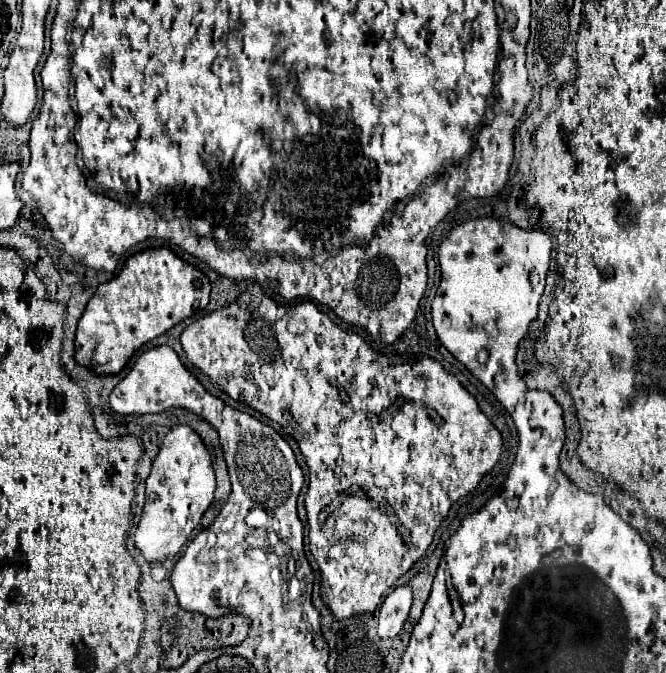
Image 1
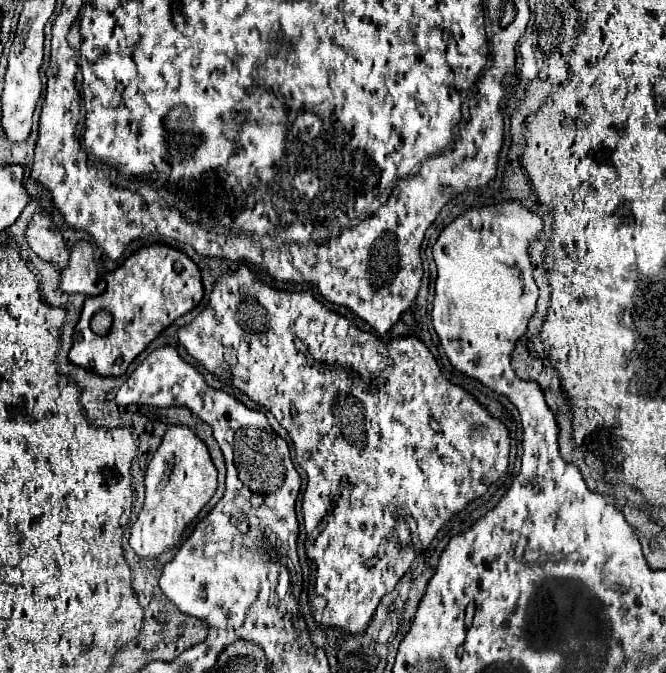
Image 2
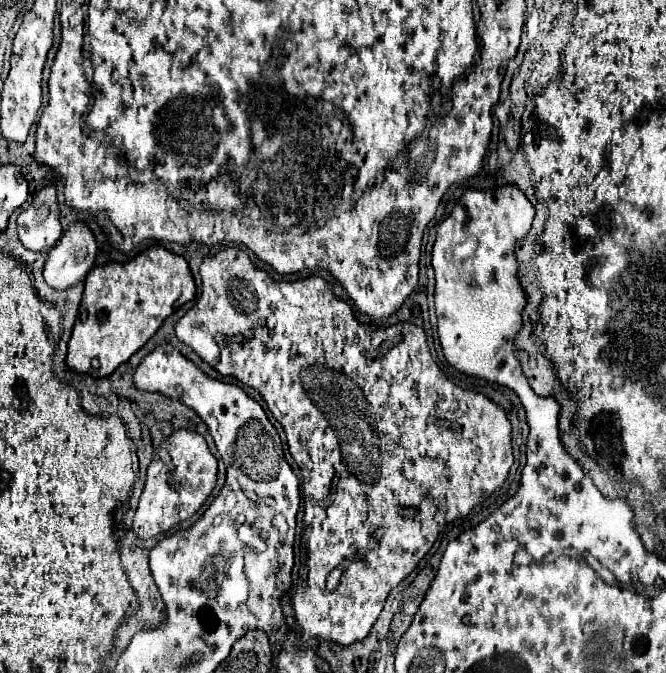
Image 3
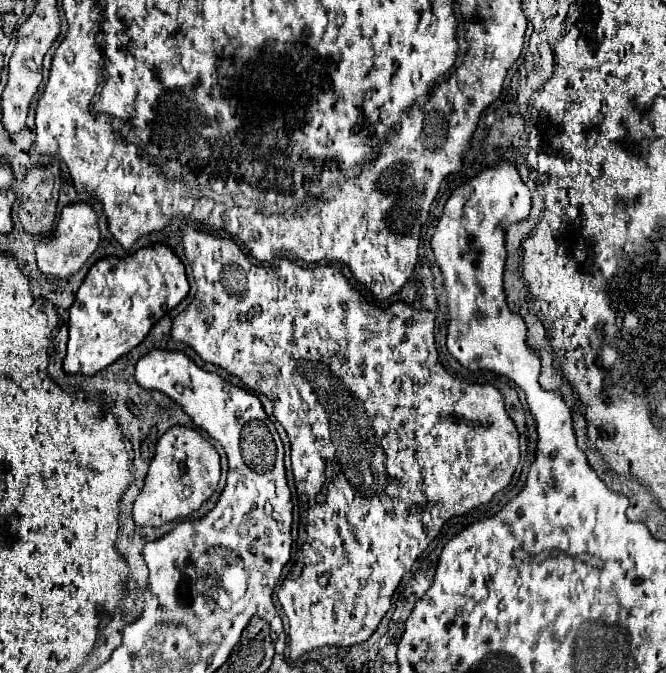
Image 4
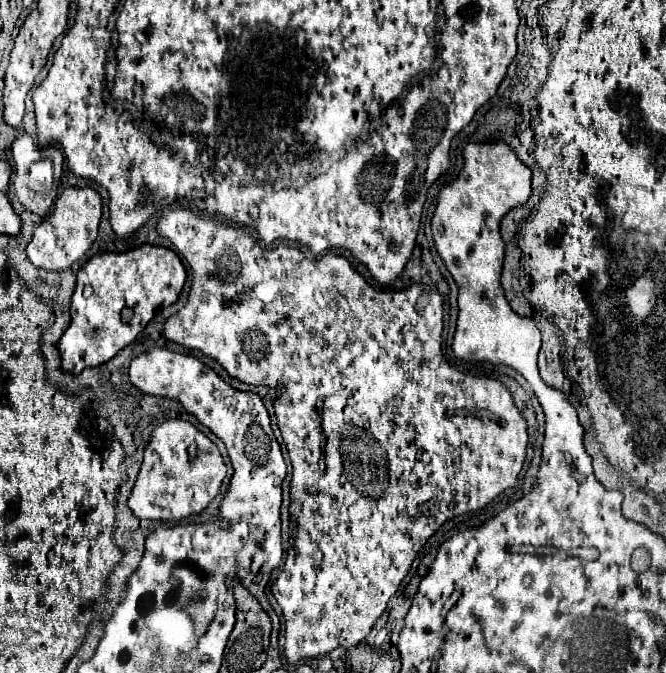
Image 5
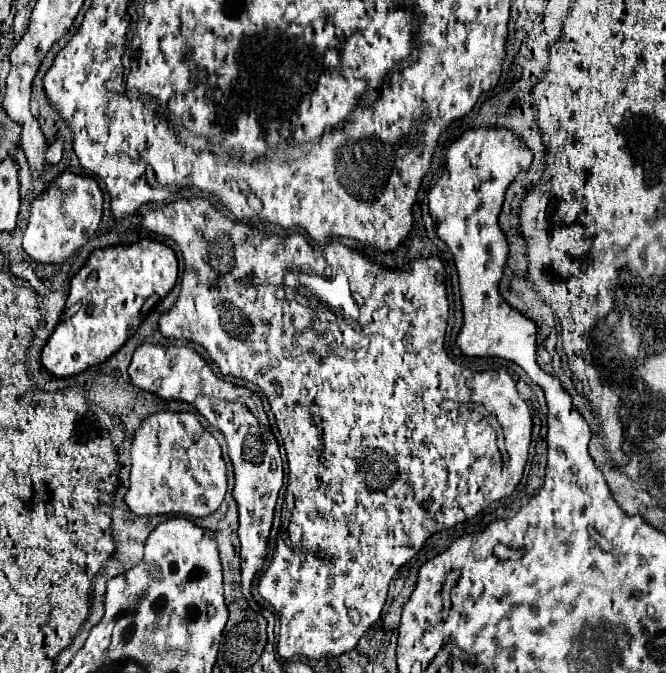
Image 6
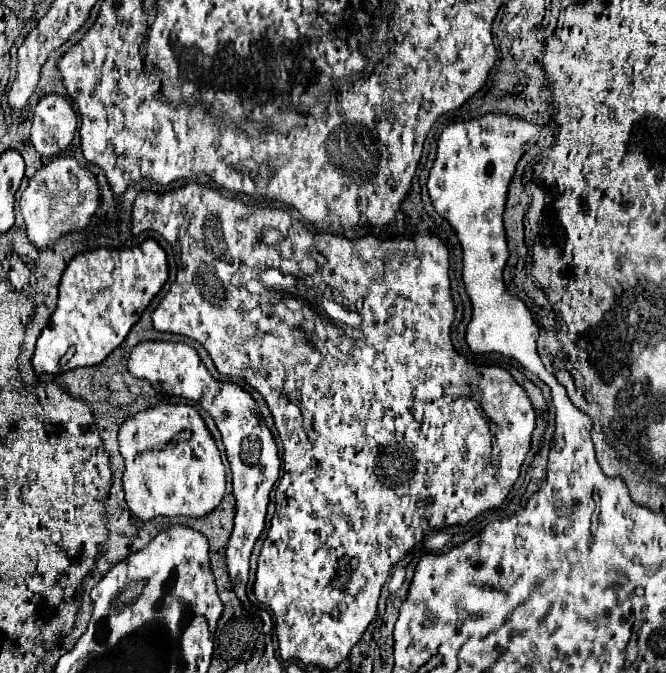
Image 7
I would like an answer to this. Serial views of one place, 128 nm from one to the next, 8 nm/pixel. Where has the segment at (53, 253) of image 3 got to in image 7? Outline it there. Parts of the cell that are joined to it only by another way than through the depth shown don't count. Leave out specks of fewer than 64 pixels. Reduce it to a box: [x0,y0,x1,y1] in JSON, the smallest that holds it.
[20,156,98,248]

